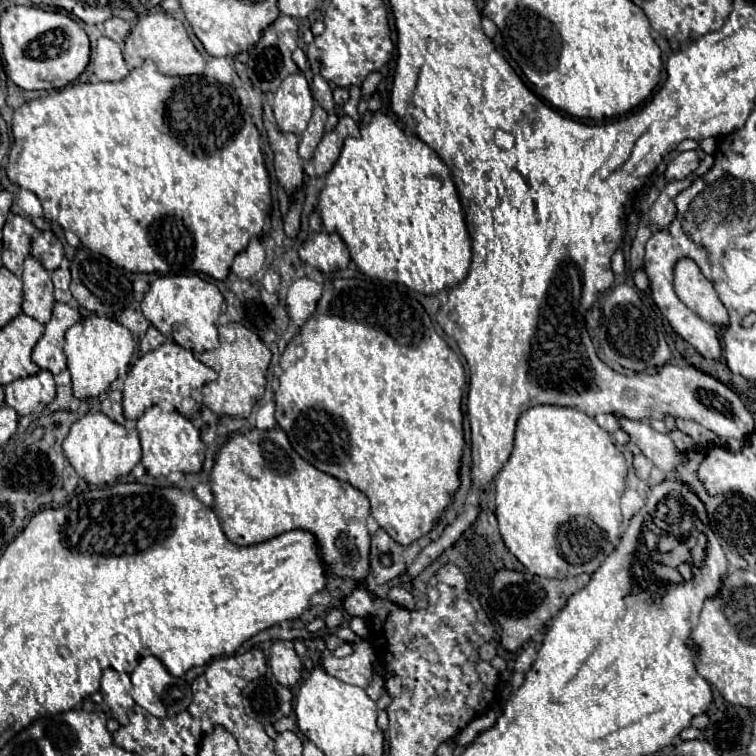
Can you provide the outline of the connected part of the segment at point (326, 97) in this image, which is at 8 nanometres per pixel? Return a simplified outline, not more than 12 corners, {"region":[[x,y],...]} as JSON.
{"region":[[313,77],[311,91],[327,113],[335,103],[323,77]]}

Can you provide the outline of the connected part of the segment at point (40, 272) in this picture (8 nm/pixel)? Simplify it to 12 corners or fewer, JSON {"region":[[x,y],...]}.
{"region":[[33,255],[25,257],[23,313],[47,323],[53,281]]}

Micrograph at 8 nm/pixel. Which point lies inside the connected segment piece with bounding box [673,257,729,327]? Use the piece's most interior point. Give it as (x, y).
(698, 293)

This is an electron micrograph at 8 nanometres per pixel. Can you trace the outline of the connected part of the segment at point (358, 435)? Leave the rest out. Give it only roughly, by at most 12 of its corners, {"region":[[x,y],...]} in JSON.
{"region":[[329,279],[275,421],[399,545],[461,485],[465,371],[405,287]]}

